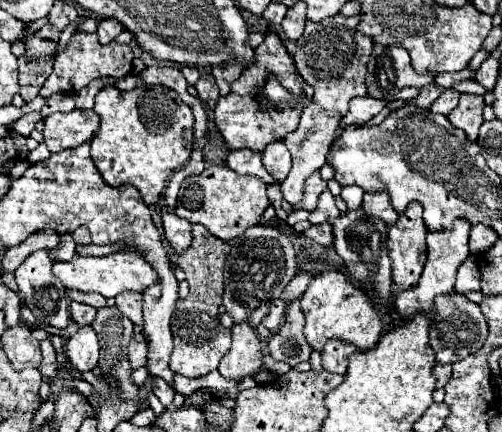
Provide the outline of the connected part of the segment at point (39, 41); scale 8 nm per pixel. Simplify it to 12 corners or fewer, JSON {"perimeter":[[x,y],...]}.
{"perimeter":[[45,24],[19,56],[19,94],[26,104],[53,70],[59,30]]}

